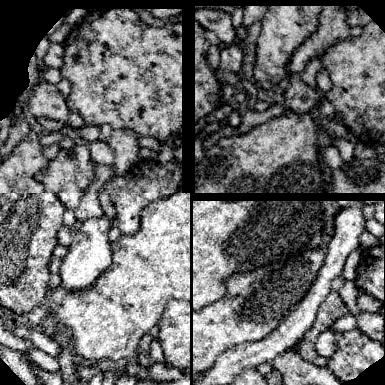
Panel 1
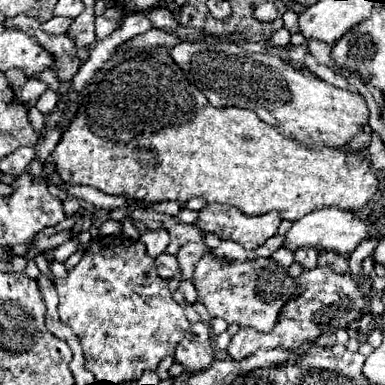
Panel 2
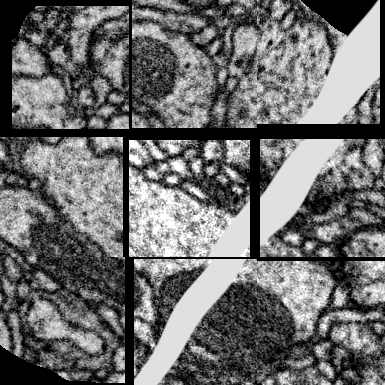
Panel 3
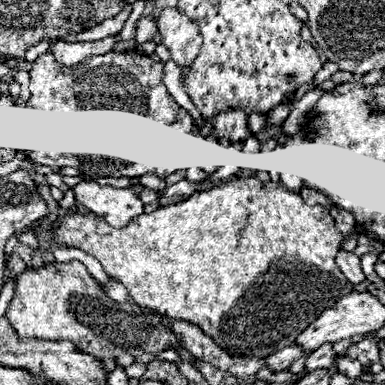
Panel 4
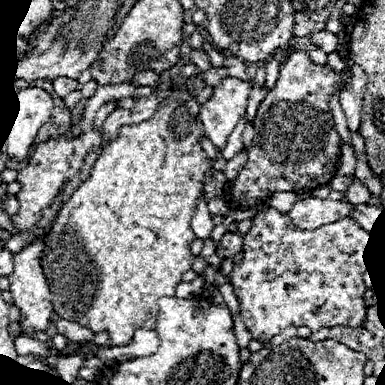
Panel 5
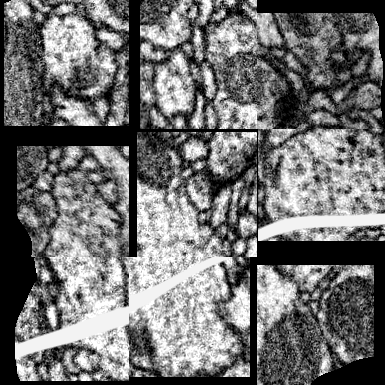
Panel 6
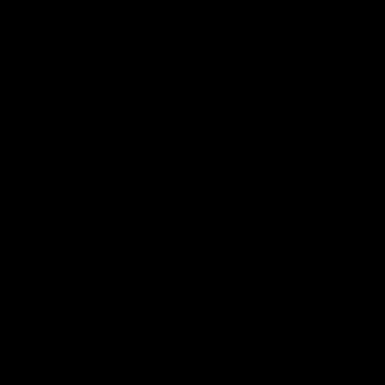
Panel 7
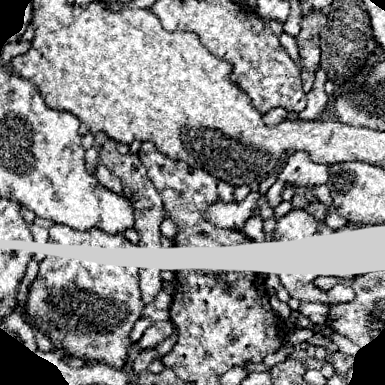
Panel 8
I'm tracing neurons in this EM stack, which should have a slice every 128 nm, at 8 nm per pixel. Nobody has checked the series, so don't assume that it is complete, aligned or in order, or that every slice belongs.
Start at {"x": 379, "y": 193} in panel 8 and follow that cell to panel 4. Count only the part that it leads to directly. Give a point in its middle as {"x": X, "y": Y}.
{"x": 72, "y": 302}

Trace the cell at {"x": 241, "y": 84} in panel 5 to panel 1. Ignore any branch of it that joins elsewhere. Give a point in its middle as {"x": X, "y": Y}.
{"x": 149, "y": 184}

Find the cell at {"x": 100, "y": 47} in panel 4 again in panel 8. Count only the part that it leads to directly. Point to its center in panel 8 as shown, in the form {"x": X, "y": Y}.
{"x": 256, "y": 384}

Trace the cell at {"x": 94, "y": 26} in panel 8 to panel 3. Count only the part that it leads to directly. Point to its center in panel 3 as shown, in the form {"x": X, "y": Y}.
{"x": 244, "y": 286}

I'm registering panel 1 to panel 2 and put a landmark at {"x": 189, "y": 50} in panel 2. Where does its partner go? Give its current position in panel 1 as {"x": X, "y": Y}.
{"x": 308, "y": 279}

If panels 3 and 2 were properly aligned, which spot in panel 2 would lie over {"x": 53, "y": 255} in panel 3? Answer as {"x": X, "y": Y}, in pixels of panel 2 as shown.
{"x": 286, "y": 91}

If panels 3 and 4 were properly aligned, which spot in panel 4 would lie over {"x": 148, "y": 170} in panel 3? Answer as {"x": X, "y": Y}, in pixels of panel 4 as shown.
{"x": 159, "y": 207}

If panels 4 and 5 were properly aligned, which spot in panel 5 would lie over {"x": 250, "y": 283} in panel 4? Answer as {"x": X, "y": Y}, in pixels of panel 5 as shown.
{"x": 104, "y": 231}

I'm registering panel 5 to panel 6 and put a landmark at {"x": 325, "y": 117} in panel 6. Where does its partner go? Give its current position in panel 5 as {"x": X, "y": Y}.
{"x": 354, "y": 203}

